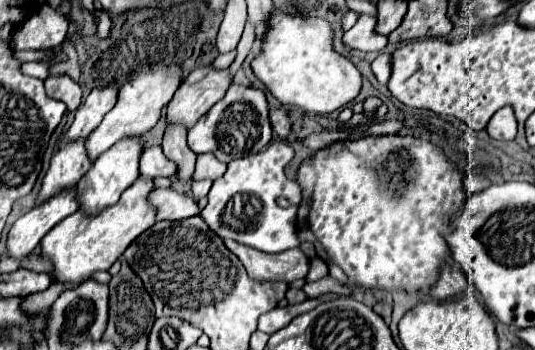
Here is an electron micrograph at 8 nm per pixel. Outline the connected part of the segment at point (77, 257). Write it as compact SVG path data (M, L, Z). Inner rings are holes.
M139 176L119 198L117 204L107 208L107 212L99 212L99 216L83 216L83 212L75 212L61 220L41 242L41 254L51 258L55 268L53 276L57 282L77 282L89 280L89 276L97 270L109 270L119 256L127 250L127 246L143 234L147 228L155 224L155 206L147 200L153 190L153 182L145 176Z

